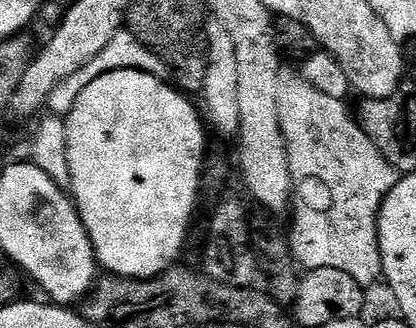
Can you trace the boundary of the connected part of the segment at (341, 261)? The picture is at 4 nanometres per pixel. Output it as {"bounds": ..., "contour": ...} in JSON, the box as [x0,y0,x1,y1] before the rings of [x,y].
{"bounds":[279,82,397,289],"contour":[[[296,82],[295,91],[280,90],[279,120],[281,133],[287,142],[289,157],[289,173],[291,174],[291,197],[295,220],[289,230],[289,242],[292,256],[300,268],[341,269],[341,273],[349,273],[353,281],[357,281],[364,289],[377,280],[383,273],[383,262],[379,253],[379,206],[383,198],[395,188],[397,172],[389,161],[369,141],[359,125],[359,120],[346,106],[344,100],[329,97],[329,93],[321,93],[308,83]]]}

